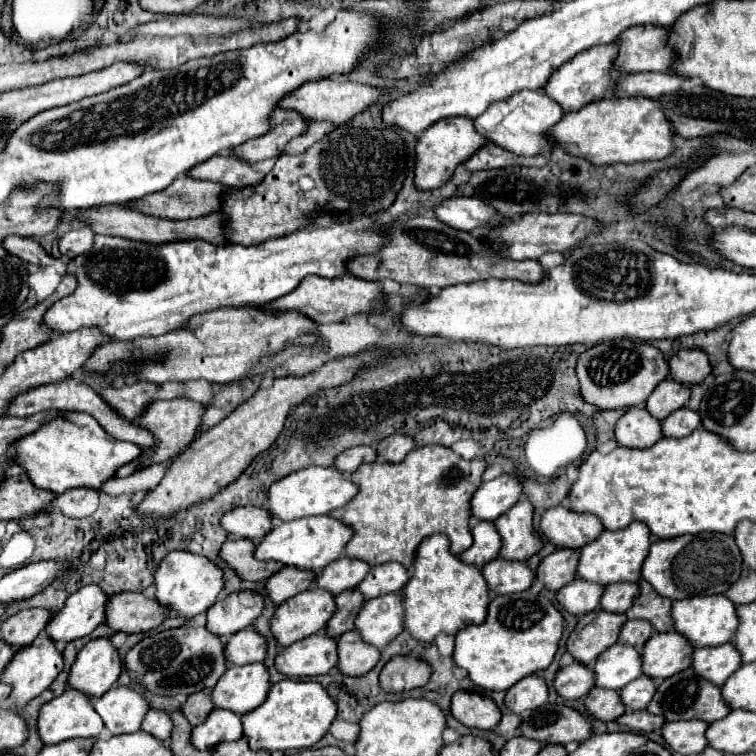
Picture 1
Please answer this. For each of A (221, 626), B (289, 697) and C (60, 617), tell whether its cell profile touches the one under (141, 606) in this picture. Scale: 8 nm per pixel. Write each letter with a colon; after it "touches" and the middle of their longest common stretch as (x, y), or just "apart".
A: apart
B: apart
C: touches (104, 609)

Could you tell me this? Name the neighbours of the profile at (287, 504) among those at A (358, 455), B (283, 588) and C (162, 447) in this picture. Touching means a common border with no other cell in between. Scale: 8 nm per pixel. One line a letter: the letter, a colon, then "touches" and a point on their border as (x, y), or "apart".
A: touches (339, 470)
B: apart
C: apart

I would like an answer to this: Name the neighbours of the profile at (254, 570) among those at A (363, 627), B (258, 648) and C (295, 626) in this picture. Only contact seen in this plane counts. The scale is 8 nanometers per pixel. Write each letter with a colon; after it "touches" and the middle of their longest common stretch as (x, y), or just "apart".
A: apart
B: apart
C: apart

